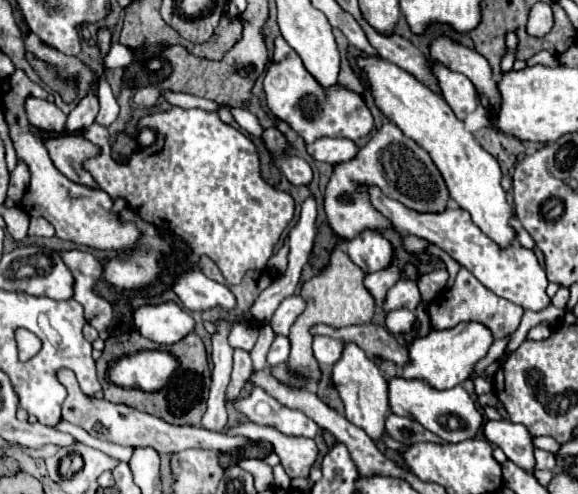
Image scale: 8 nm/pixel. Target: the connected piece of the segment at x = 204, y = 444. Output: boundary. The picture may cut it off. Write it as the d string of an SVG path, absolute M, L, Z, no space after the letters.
M58 370L56 372L58 382L66 388L68 396L64 400L62 406L62 418L84 428L90 436L100 438L100 440L110 440L122 446L132 446L132 448L140 448L140 446L150 446L154 448L158 454L176 454L188 448L204 448L204 450L214 450L214 452L222 452L222 454L240 454L240 450L244 446L254 446L256 442L246 438L246 436L228 436L228 434L220 434L220 432L210 432L204 430L200 426L194 428L186 428L186 426L172 426L166 424L162 418L156 418L152 414L140 412L136 408L124 406L124 404L112 404L104 398L100 400L92 400L86 394L82 394L82 390L78 388L78 380L74 376L72 370Z

